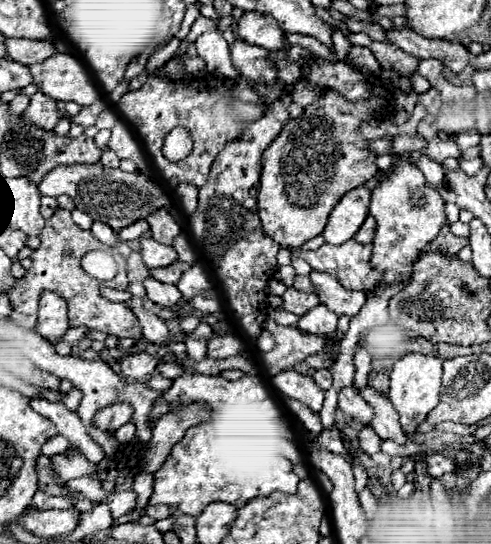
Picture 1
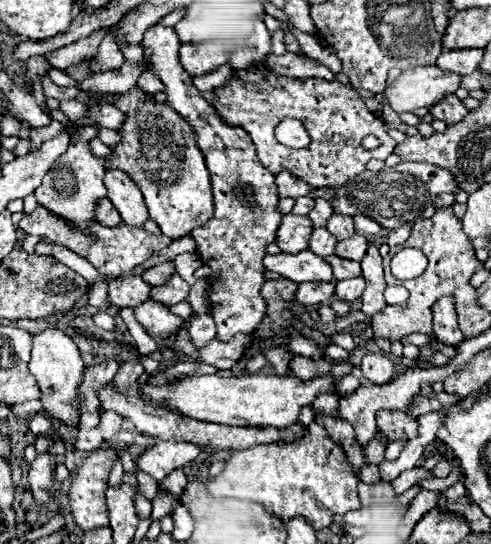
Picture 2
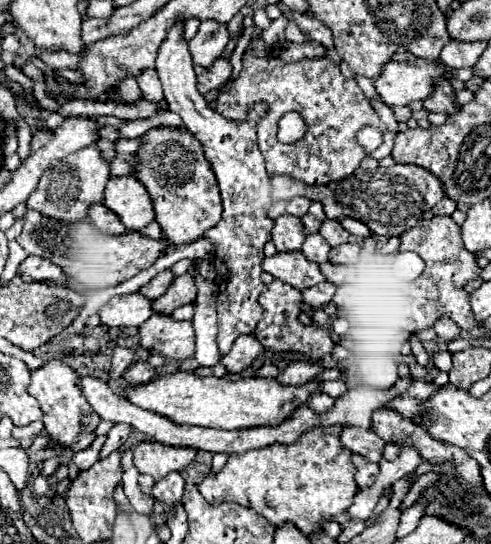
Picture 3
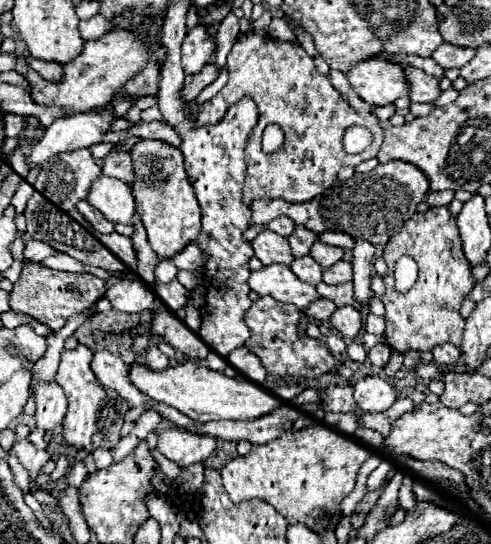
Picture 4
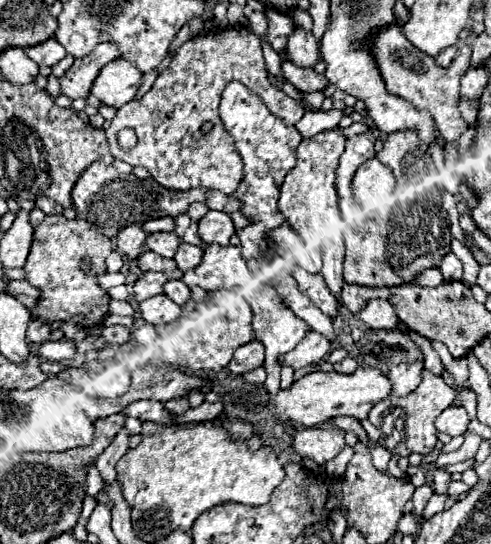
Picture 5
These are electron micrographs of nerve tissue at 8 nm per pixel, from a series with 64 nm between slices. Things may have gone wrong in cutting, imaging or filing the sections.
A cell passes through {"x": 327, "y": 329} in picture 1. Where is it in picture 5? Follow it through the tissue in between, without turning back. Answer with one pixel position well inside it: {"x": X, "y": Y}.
{"x": 314, "y": 346}

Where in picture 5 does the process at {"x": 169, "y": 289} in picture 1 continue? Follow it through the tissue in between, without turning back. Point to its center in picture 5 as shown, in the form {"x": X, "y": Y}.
{"x": 159, "y": 310}

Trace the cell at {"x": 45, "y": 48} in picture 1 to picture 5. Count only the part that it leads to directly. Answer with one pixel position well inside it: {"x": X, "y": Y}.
{"x": 47, "y": 54}

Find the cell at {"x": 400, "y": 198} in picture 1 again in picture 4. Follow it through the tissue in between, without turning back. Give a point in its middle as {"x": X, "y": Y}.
{"x": 68, "y": 177}

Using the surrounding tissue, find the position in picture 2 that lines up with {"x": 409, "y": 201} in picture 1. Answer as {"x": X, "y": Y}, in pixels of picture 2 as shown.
{"x": 72, "y": 187}

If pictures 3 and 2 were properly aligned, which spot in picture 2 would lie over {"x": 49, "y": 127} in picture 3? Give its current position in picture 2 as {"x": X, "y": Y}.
{"x": 48, "y": 122}

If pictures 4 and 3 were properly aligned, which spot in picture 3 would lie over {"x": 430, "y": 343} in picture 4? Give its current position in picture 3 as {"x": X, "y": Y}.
{"x": 432, "y": 320}

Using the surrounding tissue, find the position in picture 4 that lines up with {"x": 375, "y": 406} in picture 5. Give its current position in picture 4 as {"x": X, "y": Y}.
{"x": 128, "y": 398}

